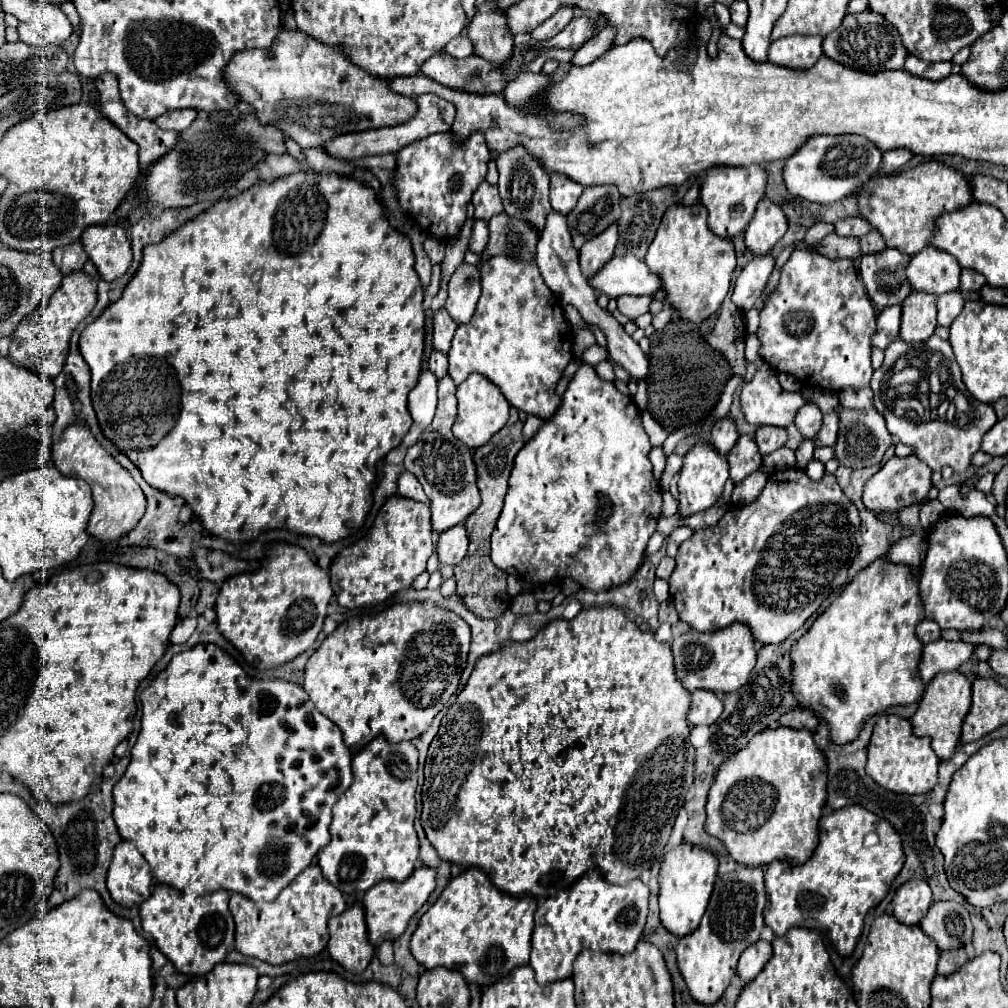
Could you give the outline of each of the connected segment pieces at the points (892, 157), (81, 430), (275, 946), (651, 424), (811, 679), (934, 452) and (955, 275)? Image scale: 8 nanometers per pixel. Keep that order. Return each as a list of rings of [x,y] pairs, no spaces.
[[[892,149],[892,151],[886,151],[884,157],[882,157],[882,165],[880,165],[882,167],[882,173],[892,175],[902,165],[906,165],[910,159],[912,159],[912,153],[908,149]]]
[[[76,419],[72,425],[68,425],[62,431],[58,441],[54,441],[52,445],[52,461],[60,473],[80,477],[92,487],[94,511],[88,521],[88,533],[92,537],[108,545],[118,541],[124,533],[128,533],[140,521],[146,509],[146,497],[142,489],[132,479],[132,475],[96,441],[86,421]]]
[[[308,865],[272,903],[254,903],[240,893],[232,893],[230,911],[236,921],[236,949],[272,965],[318,955],[328,943],[328,919],[344,909],[344,895],[324,879],[318,865]]]
[[[648,411],[642,413],[642,421],[644,421],[644,429],[646,429],[646,433],[648,433],[652,445],[654,445],[654,447],[660,447],[660,445],[664,443],[664,439],[668,437],[668,431],[662,429],[662,427],[660,427],[652,417],[650,417]]]
[[[886,557],[872,561],[838,595],[838,599],[816,617],[812,627],[792,647],[792,689],[802,707],[820,713],[830,723],[834,743],[850,743],[862,731],[866,719],[886,711],[892,705],[910,705],[920,701],[924,683],[920,681],[920,653],[924,643],[916,639],[916,625],[924,619],[920,601],[920,577],[912,567],[896,565]]]
[[[896,339],[896,341],[892,341],[892,345],[888,345],[884,363],[882,363],[880,369],[874,371],[874,377],[872,377],[872,383],[870,383],[870,387],[874,391],[874,407],[876,407],[878,413],[884,415],[888,431],[894,437],[898,437],[904,445],[912,447],[914,455],[920,457],[920,461],[924,461],[932,471],[940,471],[942,467],[952,467],[954,473],[964,473],[970,467],[972,455],[980,449],[982,435],[998,421],[996,413],[994,413],[994,407],[992,405],[984,405],[984,403],[980,403],[980,401],[970,397],[962,381],[960,367],[954,360],[949,363],[952,383],[959,391],[965,391],[964,395],[968,397],[968,403],[970,403],[970,409],[968,409],[964,425],[958,425],[958,423],[948,421],[948,419],[932,419],[932,421],[926,419],[924,417],[924,405],[916,397],[898,395],[898,393],[894,397],[888,397],[888,379],[892,377],[892,367],[894,367],[894,363],[900,357],[908,355],[908,350],[908,343],[902,341],[902,339]]]
[[[926,247],[920,253],[912,255],[906,273],[912,291],[922,291],[922,293],[942,295],[950,289],[958,289],[960,283],[958,261],[936,247]]]

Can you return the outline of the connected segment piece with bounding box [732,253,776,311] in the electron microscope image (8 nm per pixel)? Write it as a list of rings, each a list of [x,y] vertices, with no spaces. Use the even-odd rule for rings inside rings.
[[[768,253],[764,257],[754,257],[738,275],[736,283],[734,283],[734,293],[732,293],[732,301],[748,311],[754,309],[758,297],[764,293],[770,273],[776,265],[776,259]]]

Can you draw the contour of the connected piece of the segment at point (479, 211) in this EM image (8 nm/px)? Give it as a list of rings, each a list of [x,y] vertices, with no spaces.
[[[484,181],[474,197],[472,197],[472,203],[474,203],[474,217],[476,219],[484,219],[488,221],[492,215],[498,215],[502,209],[502,201],[500,201],[500,193],[498,193],[498,187],[496,185],[490,185],[488,181]]]

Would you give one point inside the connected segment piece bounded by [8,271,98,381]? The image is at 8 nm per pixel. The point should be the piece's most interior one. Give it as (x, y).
(41, 341)

